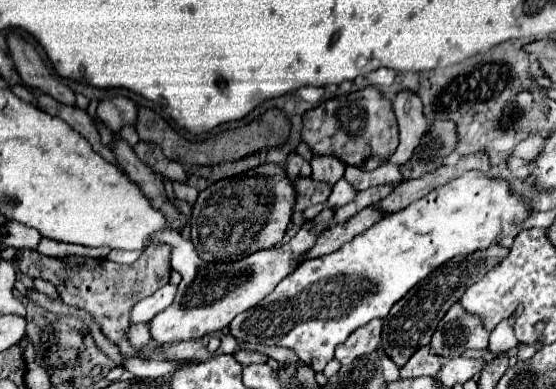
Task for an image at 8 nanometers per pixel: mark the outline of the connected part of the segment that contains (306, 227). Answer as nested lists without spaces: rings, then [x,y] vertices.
[[[390,183],[390,185],[378,185],[378,187],[370,187],[364,189],[356,195],[356,199],[344,207],[338,209],[324,209],[322,213],[318,213],[312,221],[306,221],[300,231],[284,245],[280,247],[270,247],[270,249],[262,249],[256,251],[240,261],[228,261],[228,263],[206,263],[198,257],[198,253],[194,251],[194,245],[186,239],[180,237],[178,231],[172,229],[164,229],[154,235],[146,242],[146,245],[140,251],[126,251],[113,249],[109,252],[106,260],[126,265],[132,264],[144,249],[154,243],[168,243],[172,247],[172,269],[176,269],[182,275],[182,281],[178,285],[178,295],[174,299],[174,303],[164,309],[162,313],[158,313],[148,325],[150,325],[150,333],[152,339],[160,345],[166,343],[176,343],[176,341],[186,341],[186,339],[200,339],[206,333],[214,333],[220,331],[224,327],[230,325],[230,321],[240,315],[242,311],[258,305],[286,275],[290,275],[298,263],[302,263],[302,257],[314,247],[314,241],[318,239],[318,235],[334,225],[344,223],[346,219],[354,217],[358,211],[362,211],[368,205],[374,205],[378,201],[382,201],[384,197],[388,197],[398,183]]]

